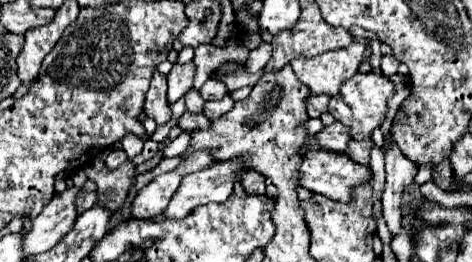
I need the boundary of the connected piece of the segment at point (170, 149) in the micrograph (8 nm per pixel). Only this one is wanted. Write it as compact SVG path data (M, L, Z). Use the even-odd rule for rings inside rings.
M183 131L177 139L173 139L171 143L167 146L167 151L165 151L165 155L168 158L179 157L179 155L183 155L183 151L189 147L189 141L191 141L191 137L189 137L191 133L189 131Z

